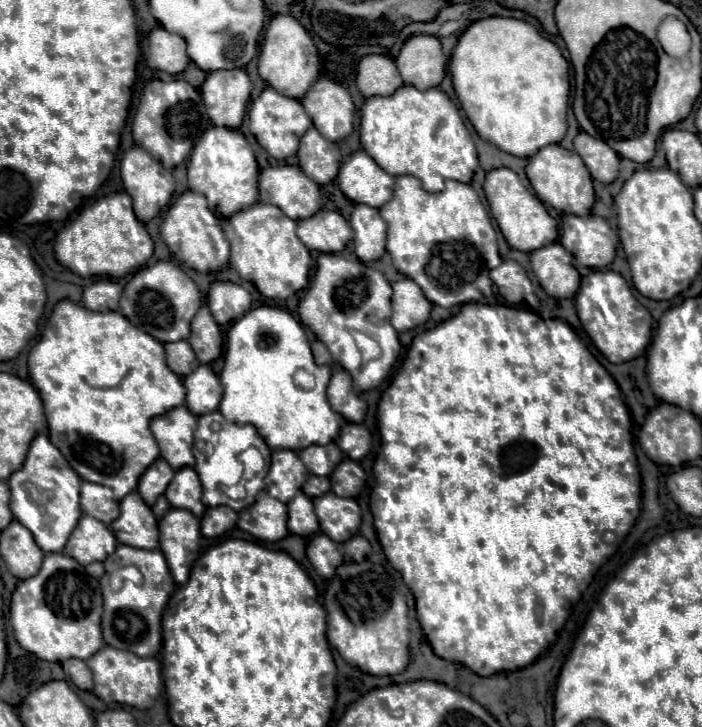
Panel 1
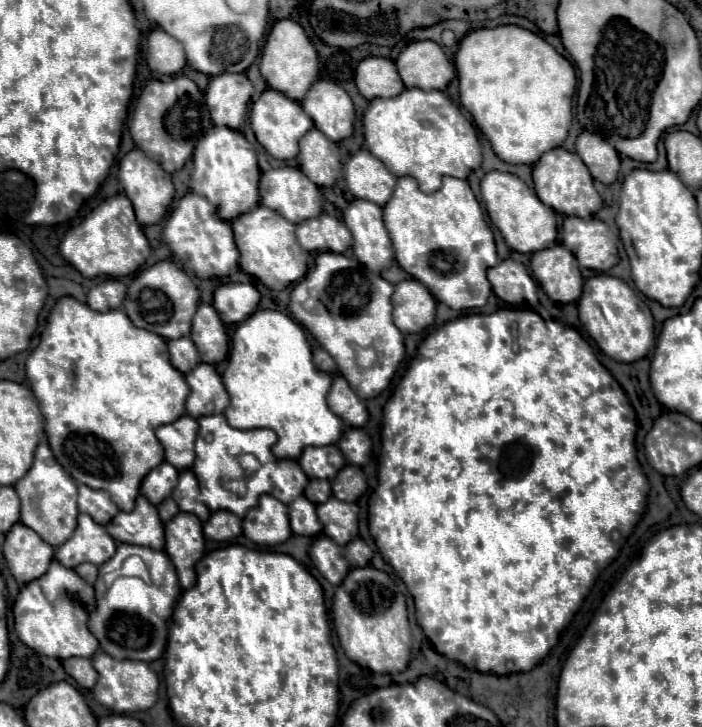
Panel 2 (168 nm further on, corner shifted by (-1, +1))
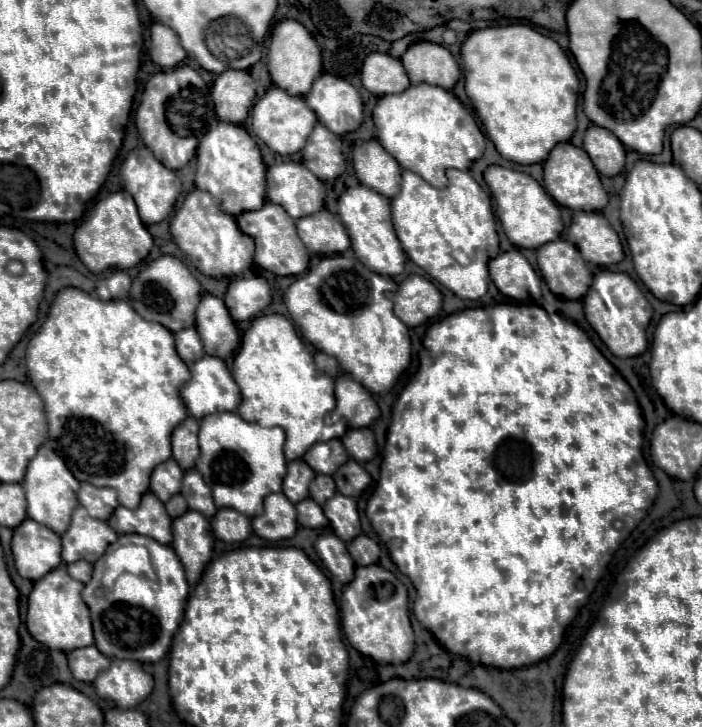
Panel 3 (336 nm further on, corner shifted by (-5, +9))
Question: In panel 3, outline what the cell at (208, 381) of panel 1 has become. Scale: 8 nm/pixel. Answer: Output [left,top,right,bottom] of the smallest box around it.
[180,355,240,419]

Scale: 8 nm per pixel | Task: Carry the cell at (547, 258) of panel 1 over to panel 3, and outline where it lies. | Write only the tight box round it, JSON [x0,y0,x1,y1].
[538,239,592,299]

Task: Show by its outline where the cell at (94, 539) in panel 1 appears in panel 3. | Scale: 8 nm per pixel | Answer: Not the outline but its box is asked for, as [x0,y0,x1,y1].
[62,505,116,563]

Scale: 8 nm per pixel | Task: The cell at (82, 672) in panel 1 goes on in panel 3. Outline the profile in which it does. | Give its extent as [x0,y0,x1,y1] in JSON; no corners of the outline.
[68,645,110,683]

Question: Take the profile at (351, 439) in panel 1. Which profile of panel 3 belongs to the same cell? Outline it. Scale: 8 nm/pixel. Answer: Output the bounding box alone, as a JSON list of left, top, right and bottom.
[342,427,376,463]

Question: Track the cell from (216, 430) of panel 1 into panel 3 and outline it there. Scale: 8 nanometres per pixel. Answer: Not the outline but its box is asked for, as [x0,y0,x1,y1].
[196,413,286,517]

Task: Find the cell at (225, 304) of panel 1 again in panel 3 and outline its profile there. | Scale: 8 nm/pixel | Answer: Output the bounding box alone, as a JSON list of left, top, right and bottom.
[224,277,270,321]

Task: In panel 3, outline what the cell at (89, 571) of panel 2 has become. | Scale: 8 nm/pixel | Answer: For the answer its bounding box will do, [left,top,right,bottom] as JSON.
[66,561,92,583]

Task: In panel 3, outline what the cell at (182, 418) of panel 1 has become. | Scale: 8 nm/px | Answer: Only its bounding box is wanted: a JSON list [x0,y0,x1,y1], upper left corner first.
[170,415,200,471]

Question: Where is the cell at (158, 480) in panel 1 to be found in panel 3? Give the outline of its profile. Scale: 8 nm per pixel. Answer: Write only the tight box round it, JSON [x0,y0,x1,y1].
[150,459,184,503]

